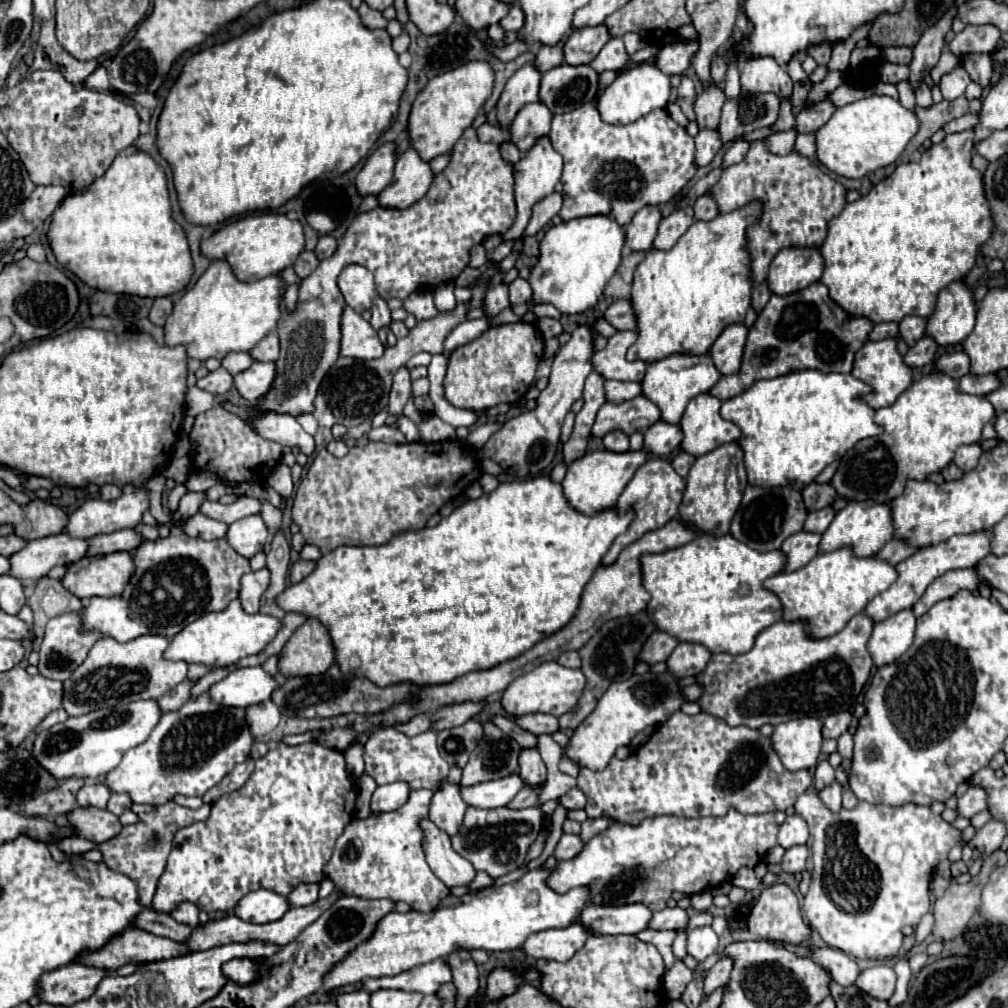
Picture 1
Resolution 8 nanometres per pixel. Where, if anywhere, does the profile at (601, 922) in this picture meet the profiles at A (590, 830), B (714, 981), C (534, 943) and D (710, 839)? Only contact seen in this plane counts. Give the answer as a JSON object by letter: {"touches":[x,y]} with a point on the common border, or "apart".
{"A":"apart","B":"apart","C":{"touches":[583,926]},"D":{"touches":[623,905]}}

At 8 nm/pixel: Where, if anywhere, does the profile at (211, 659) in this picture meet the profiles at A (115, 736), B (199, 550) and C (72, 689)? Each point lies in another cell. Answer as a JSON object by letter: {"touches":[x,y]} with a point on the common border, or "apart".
{"A":"apart","B":{"touches":[200,616]},"C":{"touches":[169,659]}}

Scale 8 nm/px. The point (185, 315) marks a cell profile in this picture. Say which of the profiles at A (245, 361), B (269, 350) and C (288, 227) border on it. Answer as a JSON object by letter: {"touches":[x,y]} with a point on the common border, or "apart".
{"A":{"touches":[234,351]},"B":{"touches":[261,339]},"C":{"touches":[237,277]}}

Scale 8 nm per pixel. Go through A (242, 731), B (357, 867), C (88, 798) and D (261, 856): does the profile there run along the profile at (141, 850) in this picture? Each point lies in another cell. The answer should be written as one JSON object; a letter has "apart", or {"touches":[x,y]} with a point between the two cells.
{"A":{"touches":[152,805]},"B":"apart","C":"apart","D":{"touches":[170,850]}}

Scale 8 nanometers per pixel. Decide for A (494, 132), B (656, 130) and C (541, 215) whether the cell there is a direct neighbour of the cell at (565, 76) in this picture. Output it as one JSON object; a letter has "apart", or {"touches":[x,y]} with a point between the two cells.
{"A":"apart","B":{"touches":[576,108]},"C":"apart"}

